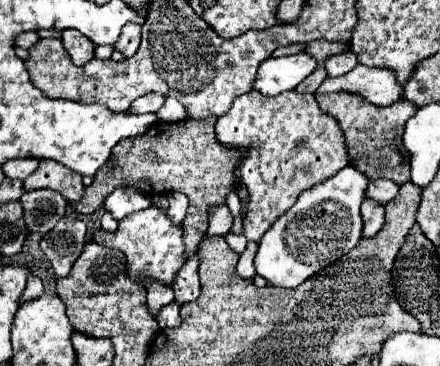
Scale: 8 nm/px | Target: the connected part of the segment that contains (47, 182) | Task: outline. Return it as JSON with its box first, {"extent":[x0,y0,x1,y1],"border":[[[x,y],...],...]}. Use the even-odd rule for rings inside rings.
{"extent":[24,160,84,202],"border":[[[42,160],[38,170],[24,180],[25,191],[49,188],[58,190],[64,198],[76,202],[84,194],[84,184],[76,172],[70,172],[66,166]]]}

